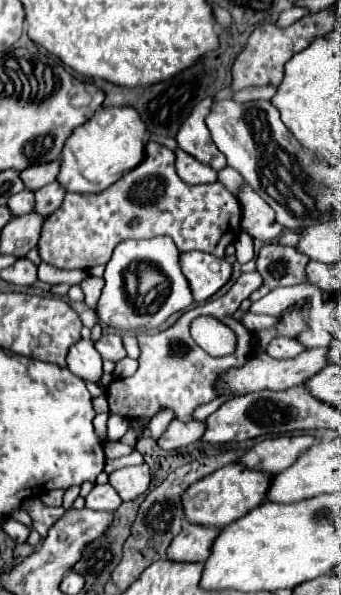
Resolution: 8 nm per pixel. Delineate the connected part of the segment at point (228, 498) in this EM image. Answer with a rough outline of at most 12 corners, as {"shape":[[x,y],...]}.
{"shape":[[226,465],[182,495],[186,521],[222,529],[258,507],[268,473]]}

